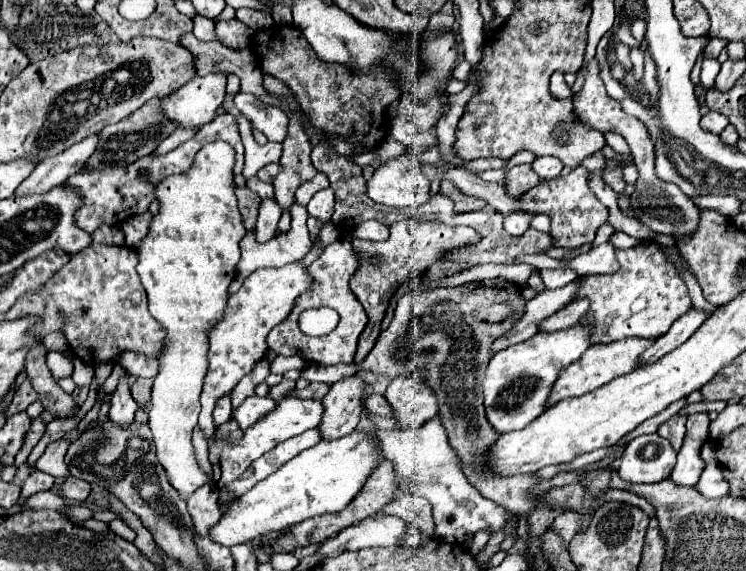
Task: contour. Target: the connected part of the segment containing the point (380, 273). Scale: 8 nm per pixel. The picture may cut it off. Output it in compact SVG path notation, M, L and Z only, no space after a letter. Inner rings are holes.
M406 218L400 220L396 224L390 226L390 236L384 242L370 242L370 240L352 240L352 244L356 246L356 250L360 250L360 254L364 256L380 256L382 264L370 264L360 268L360 272L354 274L350 288L356 294L356 298L360 300L360 304L364 306L366 314L368 314L368 324L364 328L364 332L360 334L358 340L358 350L354 356L354 362L362 362L362 358L368 356L368 352L374 348L378 336L380 336L380 324L384 318L384 312L388 308L390 298L394 296L394 292L398 290L400 284L408 282L410 276L414 272L426 272L430 266L438 264L442 256L450 254L454 248L458 246L468 246L468 244L478 244L482 238L480 234L470 228L470 226L448 226L442 222L424 222L424 220L416 220L416 218Z

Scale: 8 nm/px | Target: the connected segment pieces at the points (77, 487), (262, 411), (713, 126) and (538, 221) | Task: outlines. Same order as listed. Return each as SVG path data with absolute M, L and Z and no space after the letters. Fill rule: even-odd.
M68 474L60 484L60 494L72 502L84 502L90 494L90 484Z
M250 396L242 402L242 406L238 410L234 410L232 418L240 424L242 430L250 428L252 424L256 424L260 418L264 418L266 414L270 414L276 408L276 402L266 396L266 398L258 398L258 396Z
M708 112L708 114L702 116L700 120L700 126L708 132L714 132L714 134L720 134L726 126L728 126L728 118L720 112Z
M534 214L530 220L530 228L536 228L540 232L550 232L550 218L546 214Z

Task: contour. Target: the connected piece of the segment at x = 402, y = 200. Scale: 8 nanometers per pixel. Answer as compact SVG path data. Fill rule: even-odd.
M404 152L396 158L390 158L386 160L384 164L380 164L376 170L374 170L374 176L368 180L368 196L374 200L374 202L380 202L380 204L386 204L386 206L392 206L392 208L402 208L402 206L408 206L408 208L420 208L422 204L428 202L430 198L430 182L424 174L424 168L420 166L420 162L410 154L410 152Z

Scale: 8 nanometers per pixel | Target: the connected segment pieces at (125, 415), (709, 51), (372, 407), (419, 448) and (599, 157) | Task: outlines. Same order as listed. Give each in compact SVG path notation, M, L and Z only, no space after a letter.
M126 378L118 384L116 392L112 394L110 400L110 420L120 424L120 428L128 428L128 424L134 422L134 412L136 412L138 404L130 394L130 388L126 384Z
M712 38L709 41L709 44L704 48L703 54L712 56L717 58L722 51L722 49L728 44L729 42L724 39L719 38Z
M372 394L364 400L364 406L368 408L368 412L378 414L378 416L386 416L386 418L394 418L394 410L388 404L388 400L382 394Z
M440 416L430 418L418 432L406 430L376 430L380 438L382 452L388 460L394 462L400 480L412 480L414 486L410 488L414 494L432 502L432 514L436 522L436 536L444 542L464 542L464 534L474 534L478 530L500 530L508 518L514 518L502 506L482 498L482 494L464 478L460 458L454 454L452 446L448 444L446 430L442 426Z
M596 152L596 154L592 154L592 158L586 158L586 160L582 162L582 166L584 166L588 172L602 170L602 168L606 168L606 164L608 164L608 158L606 158L602 152Z

